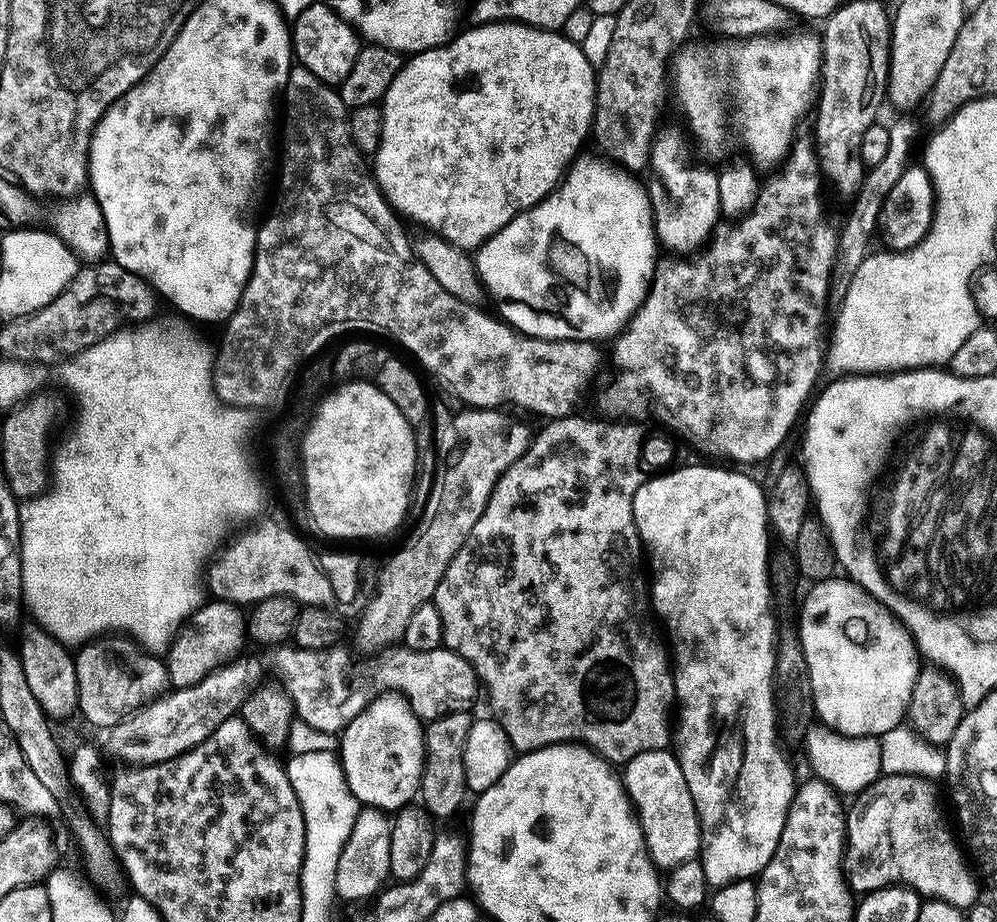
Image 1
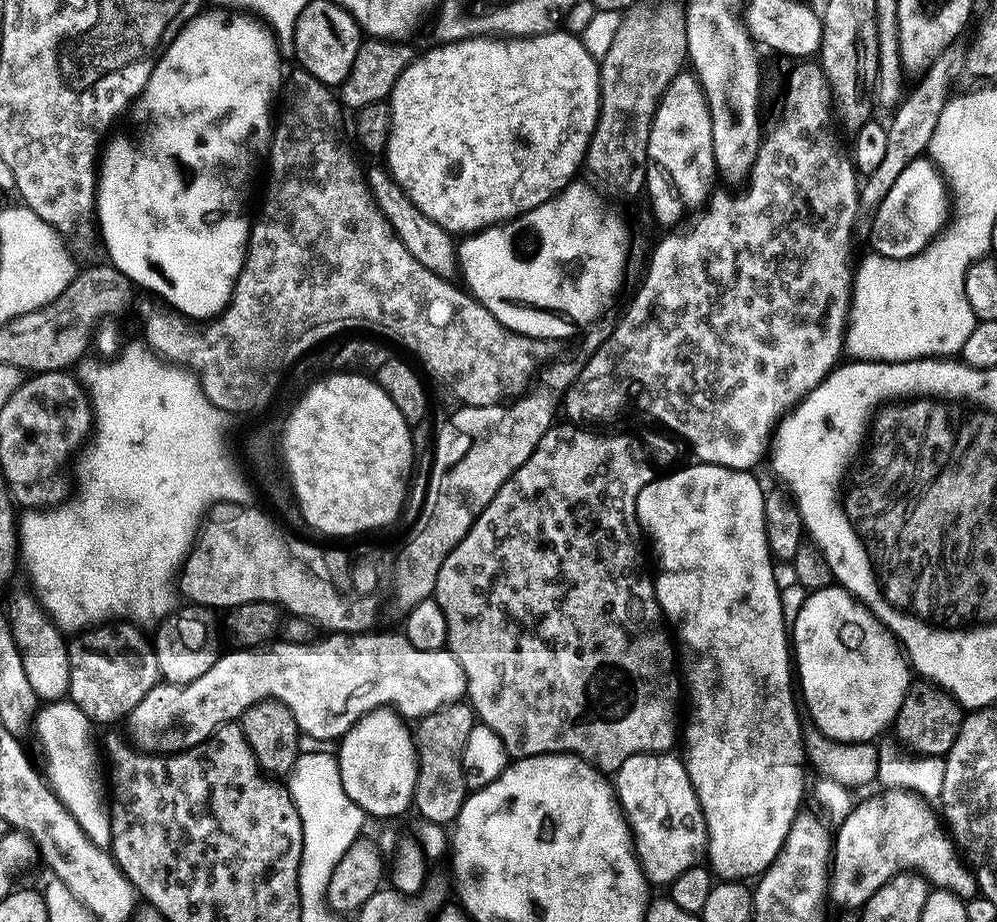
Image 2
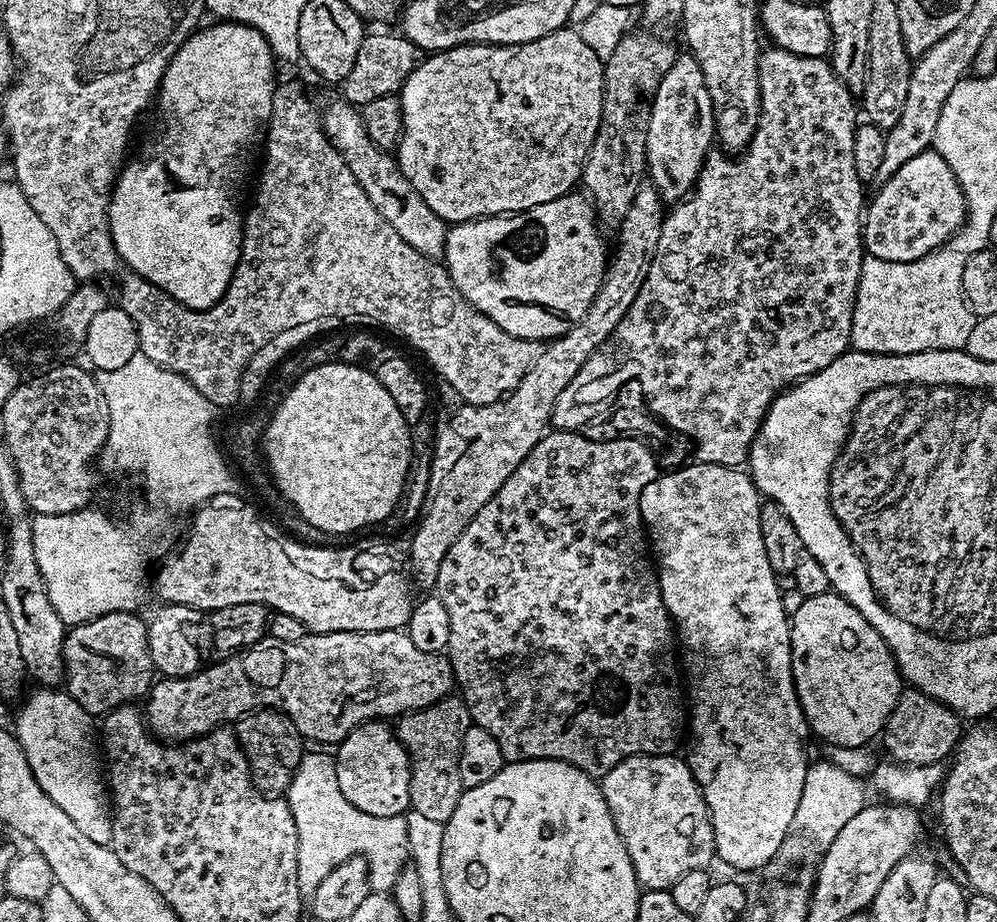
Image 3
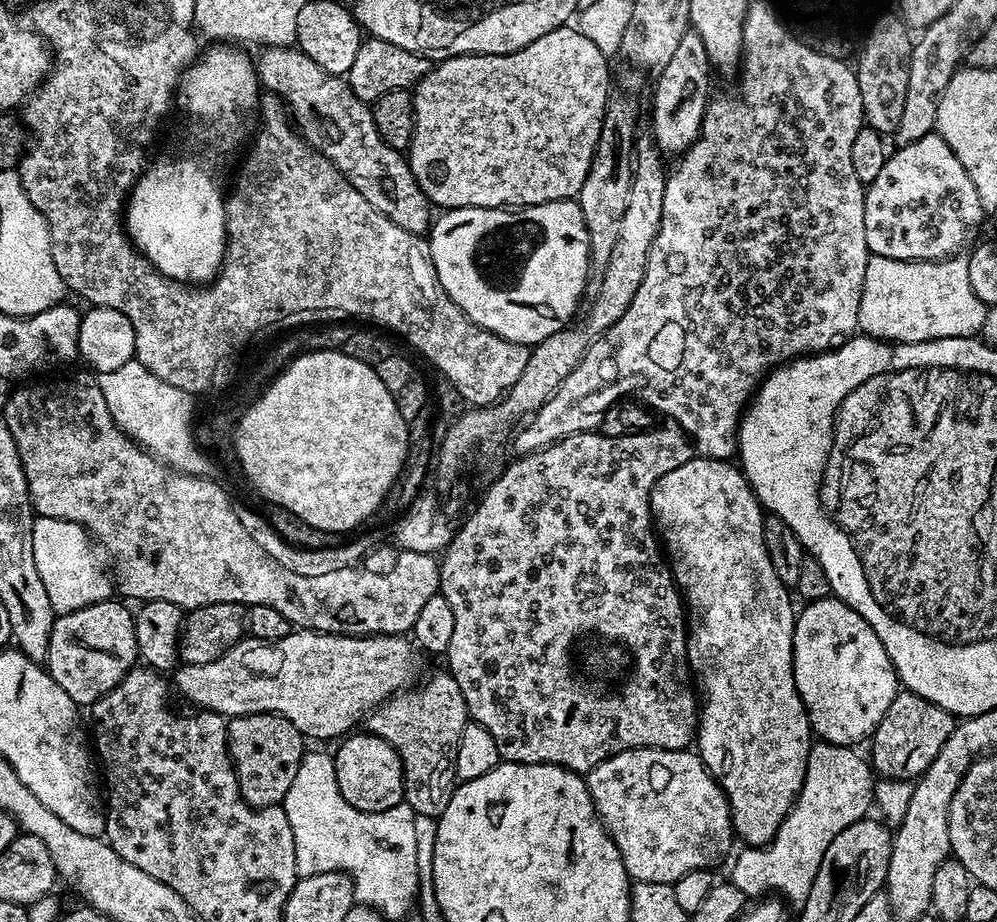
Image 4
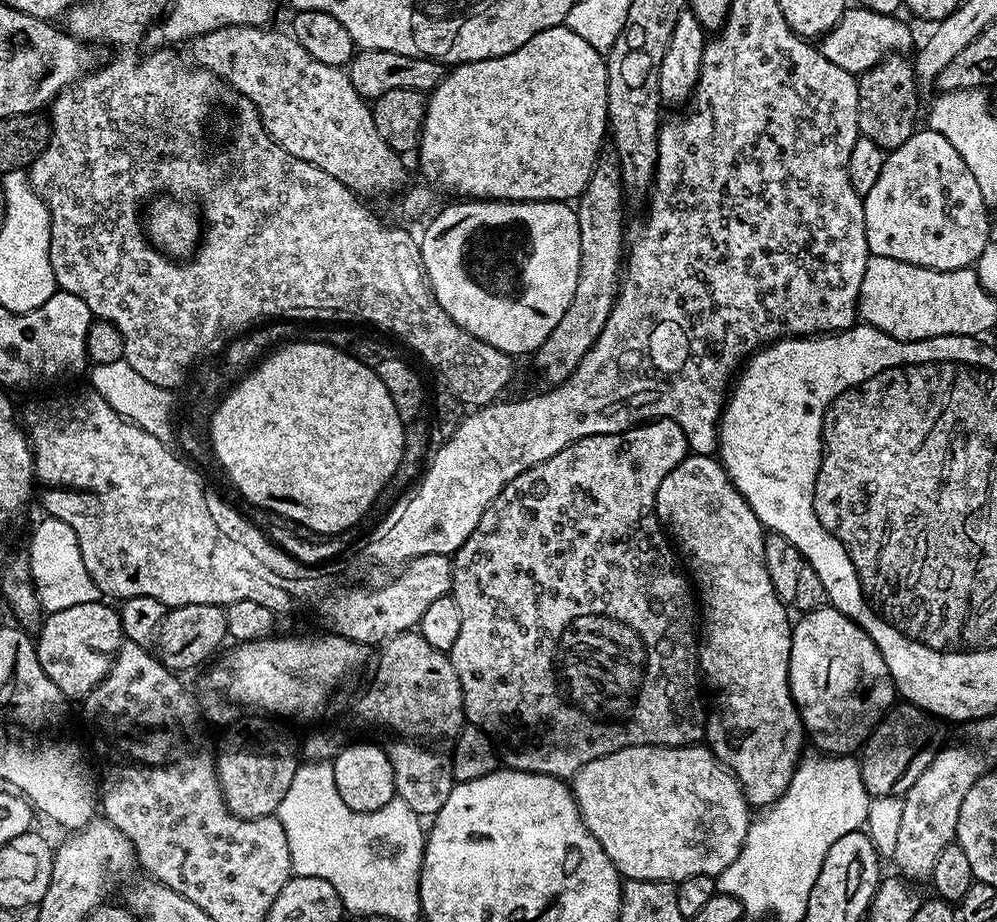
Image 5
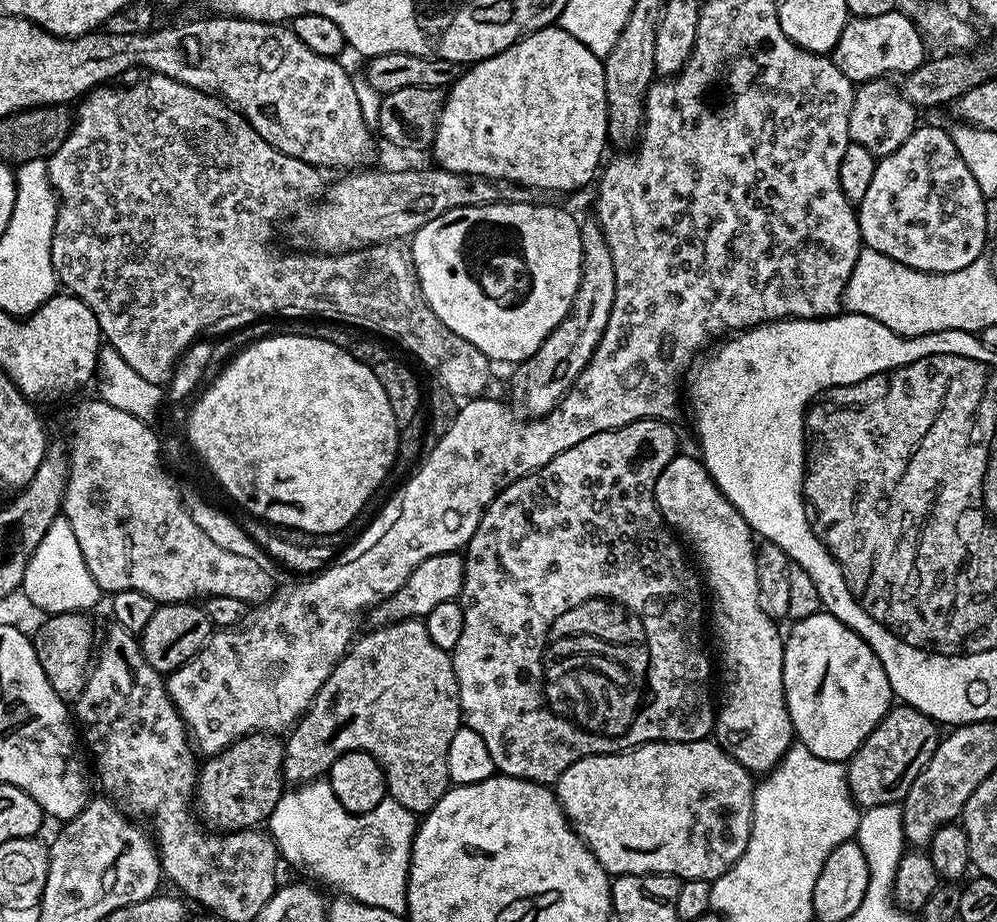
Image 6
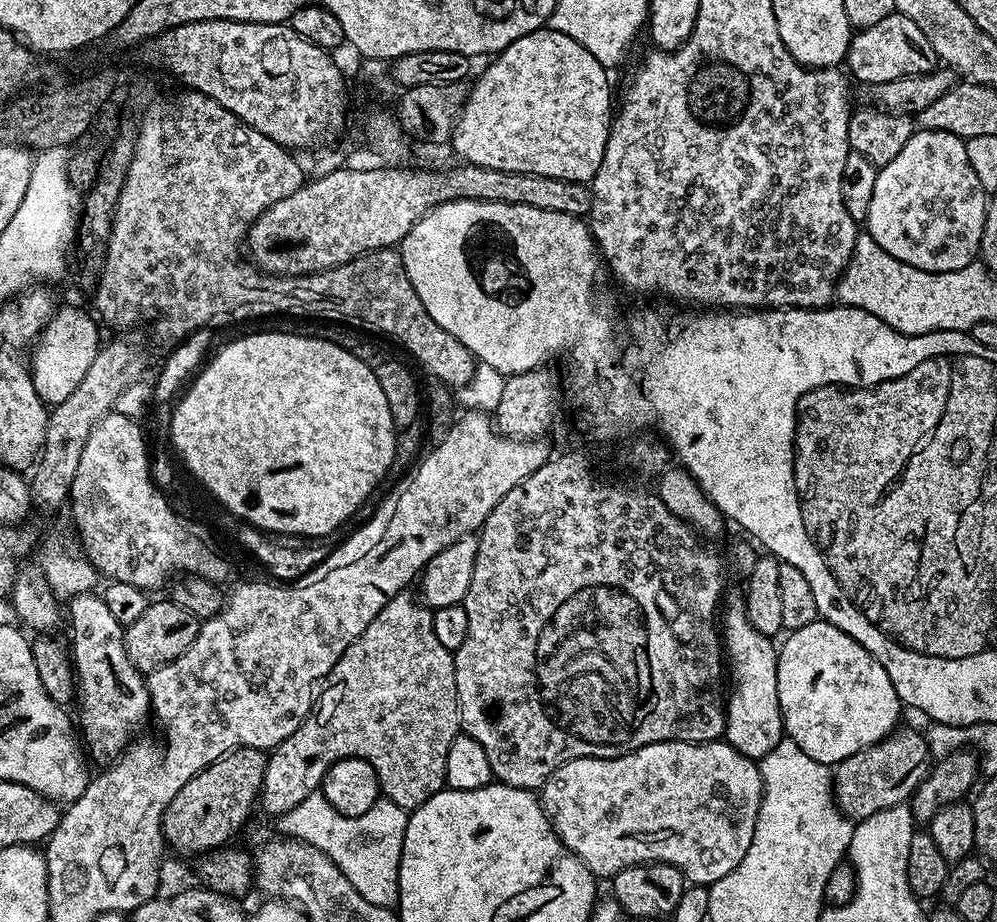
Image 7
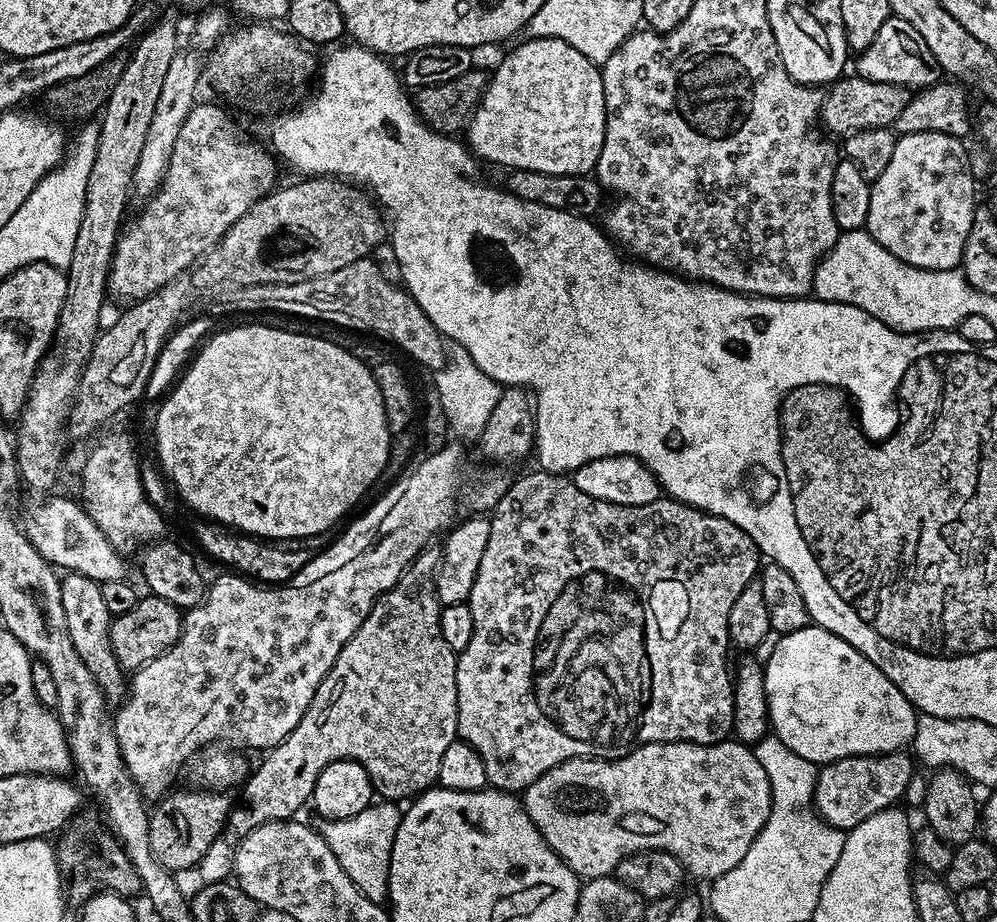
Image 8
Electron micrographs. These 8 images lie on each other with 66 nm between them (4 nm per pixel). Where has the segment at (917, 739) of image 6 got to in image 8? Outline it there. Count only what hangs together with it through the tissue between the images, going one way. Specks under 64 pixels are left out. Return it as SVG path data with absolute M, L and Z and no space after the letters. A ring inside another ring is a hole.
M901 750L879 756L851 756L823 765L816 774L812 799L817 816L841 830L858 826L858 822L866 822L870 814L878 814L903 801L904 791L910 786L910 778L914 775L912 764L913 757Z

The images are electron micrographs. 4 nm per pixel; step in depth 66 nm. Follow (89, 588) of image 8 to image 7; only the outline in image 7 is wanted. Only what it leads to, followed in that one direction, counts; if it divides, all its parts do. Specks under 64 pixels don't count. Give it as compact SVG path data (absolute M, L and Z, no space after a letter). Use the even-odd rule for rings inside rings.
M91 591L91 592L84 592L81 594L81 596L73 596L72 599L67 601L67 604L66 604L66 628L67 628L67 624L68 624L69 630L72 631L72 644L70 643L70 655L72 657L72 663L74 665L74 678L75 678L76 682L78 683L78 690L80 693L79 698L78 698L78 704L79 704L79 700L80 700L80 720L79 720L79 716L78 716L78 724L79 724L79 727L82 729L83 743L85 745L87 745L87 747L89 744L89 746L92 747L93 750L96 752L105 752L106 755L108 755L108 756L113 755L112 757L115 757L117 754L123 752L124 749L128 747L130 741L133 739L133 737L135 737L137 735L137 733L135 734L135 732L138 731L139 728L142 727L143 724L147 722L148 716L149 716L149 720L150 720L150 713L152 712L152 699L150 698L150 694L148 693L148 681L146 679L145 673L140 672L139 669L136 668L134 662L132 662L130 660L130 656L127 654L126 646L124 645L125 625L120 624L118 622L118 618L114 618L113 612L111 612L109 610L109 608L106 607L106 602L104 601L103 595L97 594L95 591Z

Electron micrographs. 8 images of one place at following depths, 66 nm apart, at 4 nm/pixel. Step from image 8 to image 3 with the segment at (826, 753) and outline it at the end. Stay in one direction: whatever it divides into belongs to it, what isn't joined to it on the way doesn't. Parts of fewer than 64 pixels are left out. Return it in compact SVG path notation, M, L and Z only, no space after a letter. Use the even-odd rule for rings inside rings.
M829 590L818 594L817 596L809 596L801 599L800 605L793 611L790 616L790 627L792 629L792 659L794 661L794 679L796 682L796 696L800 699L800 705L804 708L804 719L808 721L809 729L814 733L817 732L824 740L829 740L829 745L838 748L861 748L865 747L867 740L872 740L881 735L882 729L887 725L888 715L892 713L892 707L896 705L896 697L902 691L902 673L897 665L896 657L892 655L888 649L888 643L885 642L878 634L878 630L874 630L874 626L870 626L868 619L864 617L859 610L854 607L843 595L835 596L835 591Z

